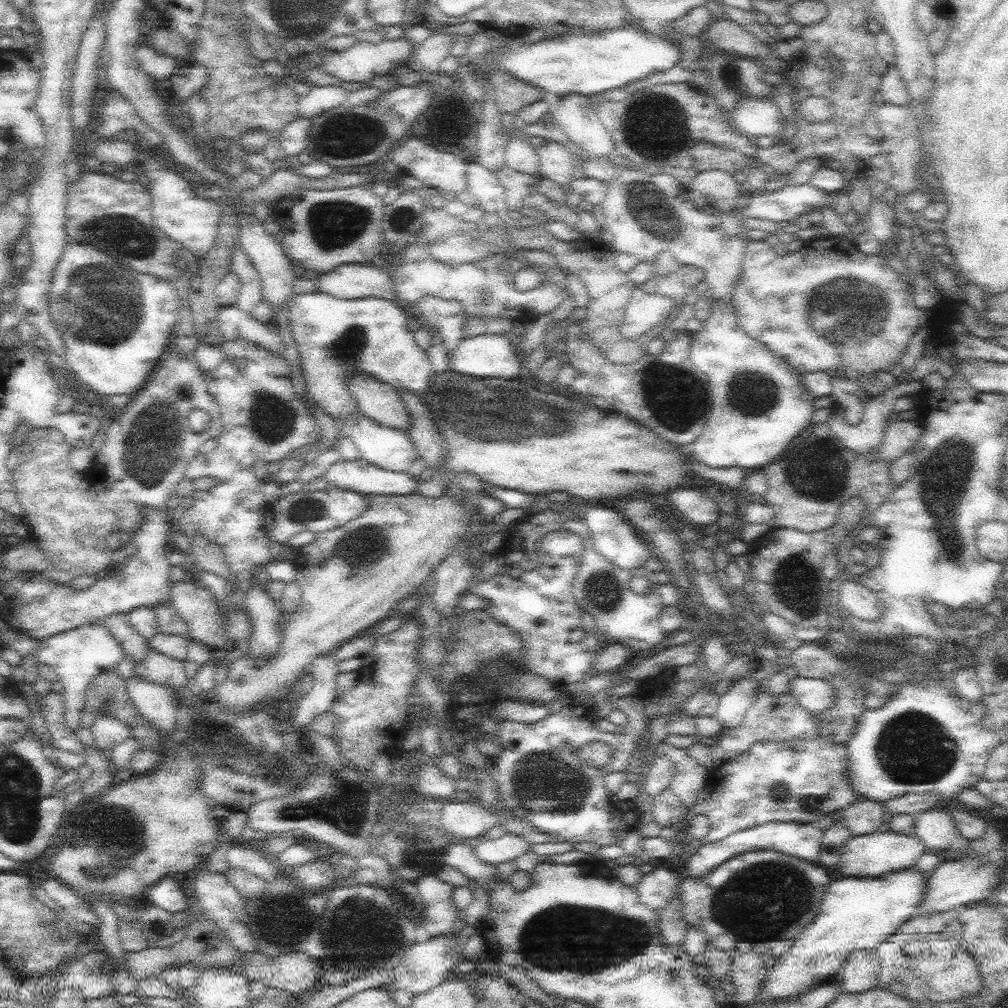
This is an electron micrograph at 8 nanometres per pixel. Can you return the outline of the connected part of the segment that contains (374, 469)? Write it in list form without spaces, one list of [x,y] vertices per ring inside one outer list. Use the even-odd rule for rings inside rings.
[[[362,457],[358,460],[338,460],[324,477],[325,485],[346,487],[365,495],[412,494],[420,481],[412,473],[384,470]]]

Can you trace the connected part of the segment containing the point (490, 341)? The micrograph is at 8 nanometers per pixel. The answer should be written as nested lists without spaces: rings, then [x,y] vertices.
[[[502,333],[465,338],[450,357],[451,367],[461,375],[511,380],[524,371],[524,363]]]

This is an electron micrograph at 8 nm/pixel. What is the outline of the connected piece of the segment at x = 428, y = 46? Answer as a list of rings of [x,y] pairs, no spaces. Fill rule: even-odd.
[[[444,33],[429,36],[411,53],[405,64],[418,67],[426,73],[437,73],[440,70],[440,62],[450,56],[456,37],[456,35]]]

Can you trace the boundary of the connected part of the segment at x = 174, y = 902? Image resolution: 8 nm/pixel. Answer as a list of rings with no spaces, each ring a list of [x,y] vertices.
[[[173,876],[159,880],[152,888],[148,889],[147,899],[153,906],[167,910],[169,913],[187,910],[190,897],[187,886],[174,880]]]

